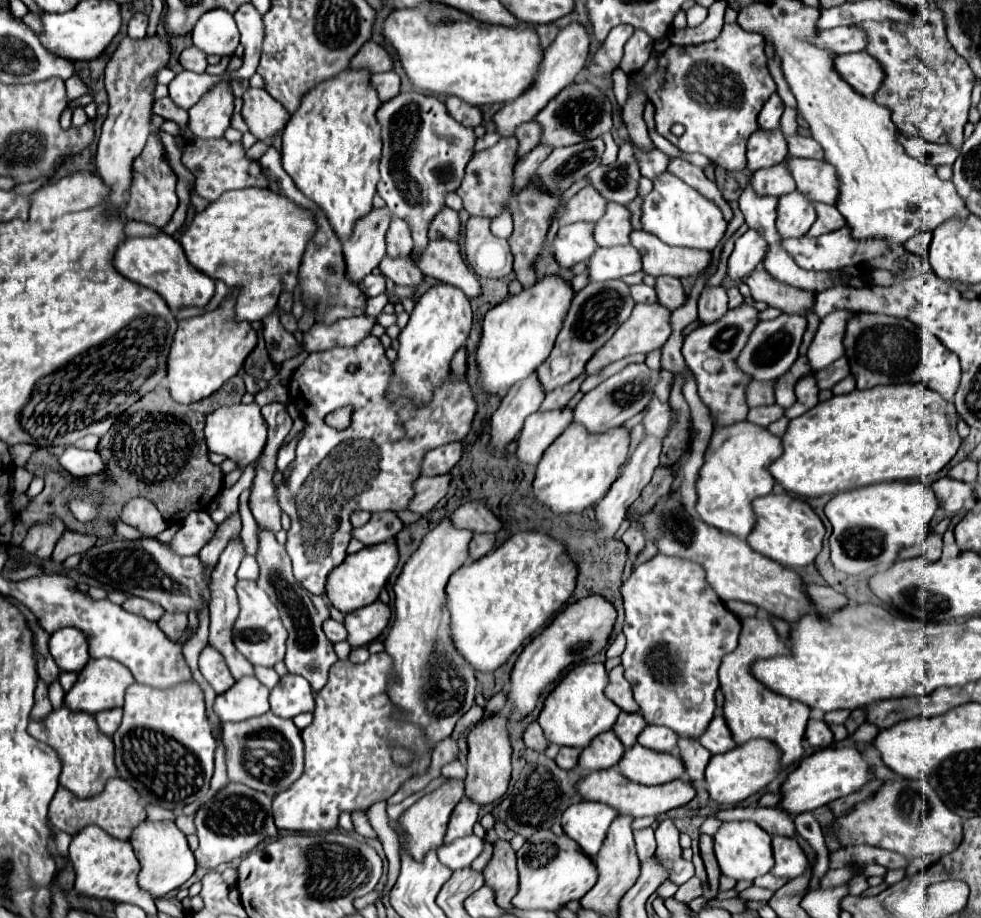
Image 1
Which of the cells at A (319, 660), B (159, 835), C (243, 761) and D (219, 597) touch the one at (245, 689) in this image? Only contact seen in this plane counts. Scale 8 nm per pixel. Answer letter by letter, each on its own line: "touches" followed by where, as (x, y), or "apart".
A: apart
B: apart
C: touches (246, 719)
D: touches (244, 675)

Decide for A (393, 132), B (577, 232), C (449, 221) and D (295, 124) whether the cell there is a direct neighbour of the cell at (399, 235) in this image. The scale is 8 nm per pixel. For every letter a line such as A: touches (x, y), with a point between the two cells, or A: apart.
A: touches (409, 230)
B: apart
C: apart
D: apart

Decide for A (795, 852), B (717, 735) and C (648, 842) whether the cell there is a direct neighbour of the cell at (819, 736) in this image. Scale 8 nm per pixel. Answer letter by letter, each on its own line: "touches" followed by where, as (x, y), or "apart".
A: apart
B: apart
C: apart

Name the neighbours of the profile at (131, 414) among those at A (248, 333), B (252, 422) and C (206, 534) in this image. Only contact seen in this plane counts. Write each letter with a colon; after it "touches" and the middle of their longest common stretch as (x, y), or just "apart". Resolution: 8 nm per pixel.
A: touches (197, 400)
B: touches (208, 415)
C: touches (193, 511)

